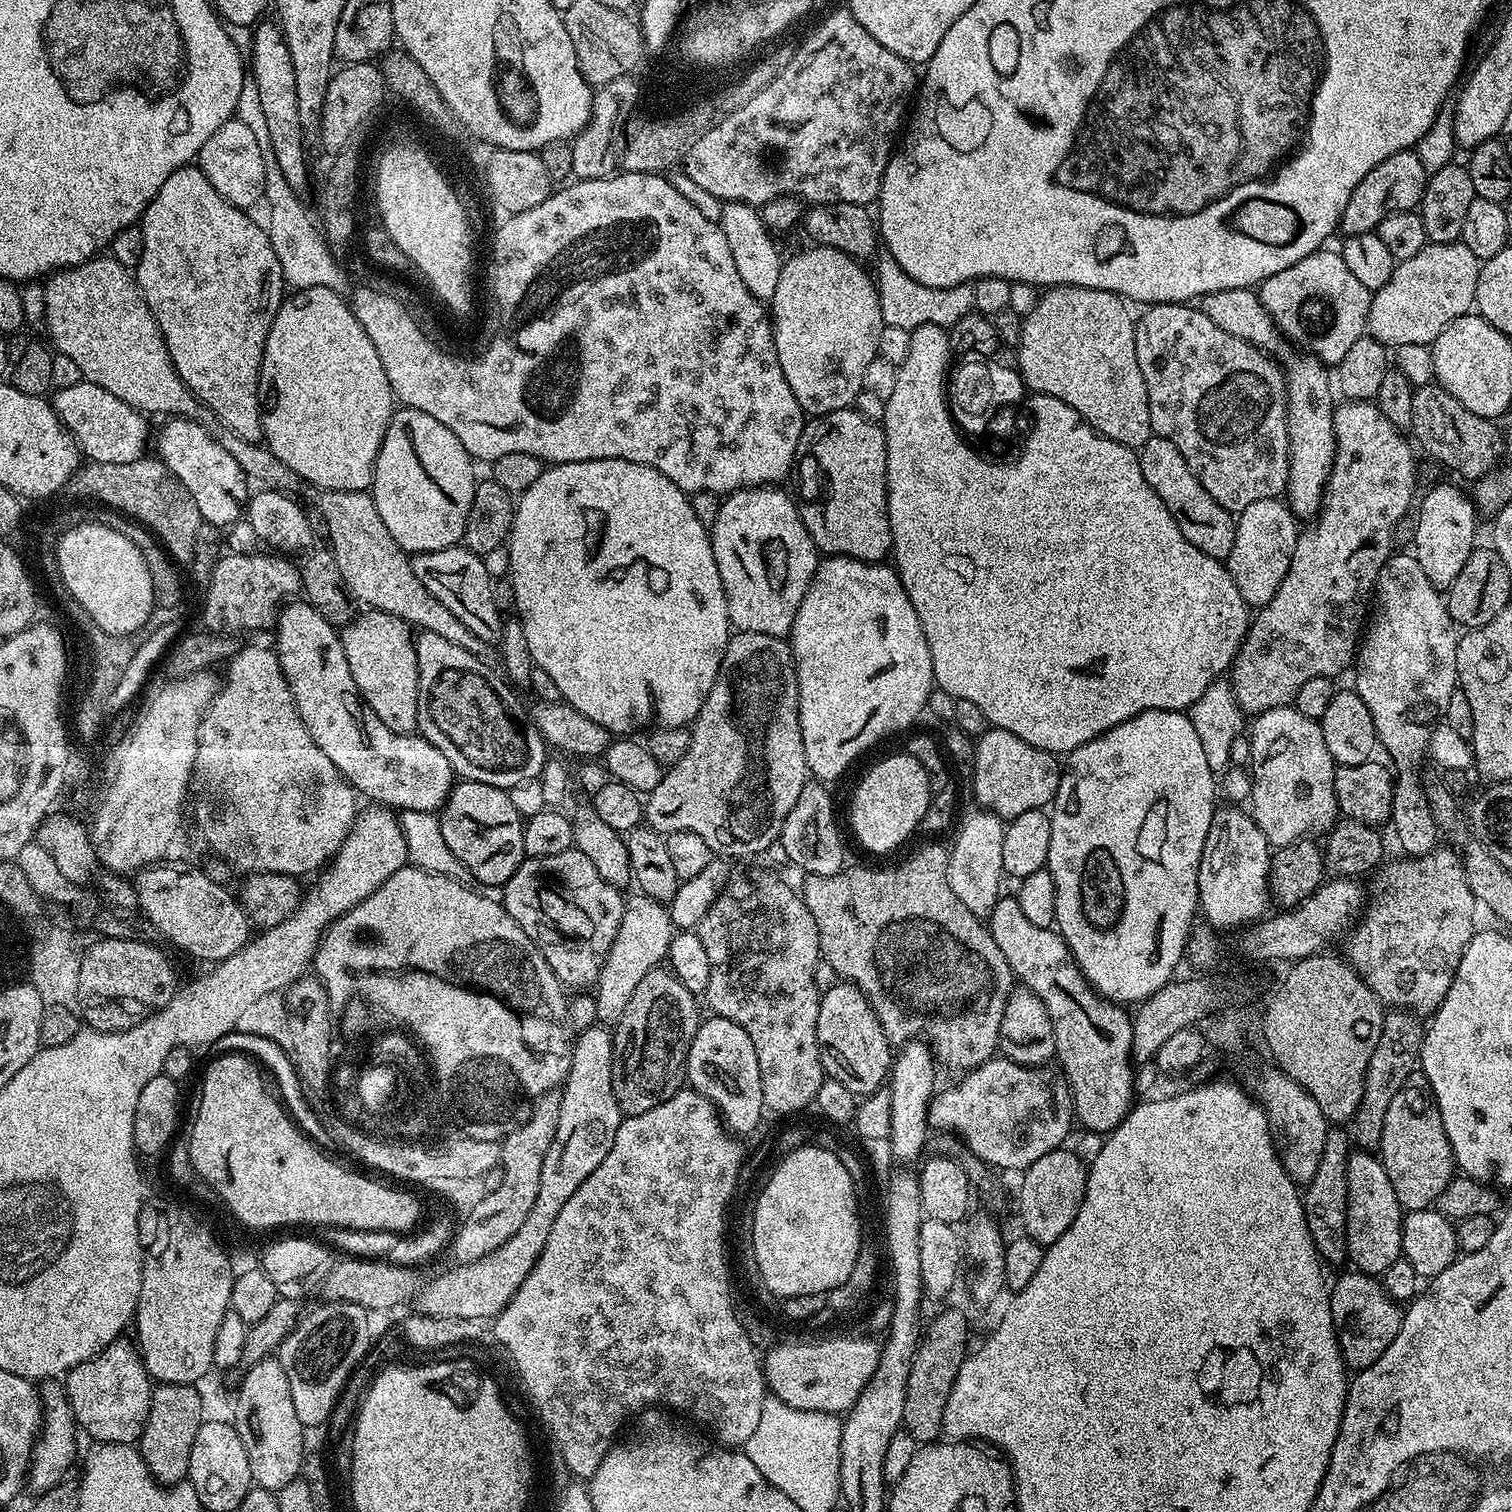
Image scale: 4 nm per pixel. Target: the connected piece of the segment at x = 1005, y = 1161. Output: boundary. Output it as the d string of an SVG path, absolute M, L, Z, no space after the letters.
M993 1058L987 1060L984 1064L979 1064L978 1067L971 1069L967 1073L968 1076L961 1084L956 1084L953 1088L948 1088L944 1093L933 1095L932 1103L928 1105L928 1122L933 1129L941 1128L944 1132L957 1132L960 1135L960 1140L969 1148L971 1155L975 1159L981 1160L982 1163L997 1168L1017 1168L1023 1170L1029 1168L1034 1162L1038 1162L1038 1158L1042 1158L1042 1154L1050 1154L1055 1148L1061 1147L1065 1143L1064 1139L1068 1136L1068 1131L1071 1130L1072 1124L1074 1128L1074 1113L1072 1111L1072 1091L1068 1088L1068 1082L1064 1079L1063 1072L1056 1066L1037 1066L1027 1068L1025 1064L1019 1064L1007 1058Z

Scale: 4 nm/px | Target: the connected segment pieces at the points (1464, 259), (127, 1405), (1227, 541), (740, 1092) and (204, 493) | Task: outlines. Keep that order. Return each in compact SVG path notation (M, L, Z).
M1425 244L1414 258L1399 261L1390 274L1390 282L1372 293L1367 335L1385 346L1431 346L1454 318L1462 318L1473 311L1481 263L1465 244Z
M121 1338L93 1360L82 1362L66 1373L66 1391L72 1417L79 1431L101 1444L135 1445L150 1414L153 1381L150 1379L135 1343Z
M1153 434L1149 440L1138 449L1140 465L1142 466L1142 478L1150 482L1150 490L1166 502L1166 510L1178 522L1178 530L1186 534L1186 542L1193 544L1202 554L1210 554L1210 558L1221 562L1227 561L1230 550L1234 548L1234 534L1236 533L1236 521L1233 513L1228 512L1194 478L1190 466L1186 466L1186 458L1178 454L1178 446L1166 438Z
M715 1014L709 1017L692 1039L686 1065L687 1083L715 1106L729 1132L752 1132L760 1124L760 1112L765 1111L762 1074L758 1070L754 1042L750 1042L750 1034L746 1034L742 1026Z
M172 418L165 424L168 425L161 430L160 437L154 440L154 446L156 442L160 451L157 452L158 459L176 475L182 486L186 486L186 490L190 490L190 498L194 498L198 506L201 521L205 525L217 524L220 530L227 529L229 524L245 515L250 499L250 481L242 466L238 466L238 462L234 462L234 458L198 426L198 422Z

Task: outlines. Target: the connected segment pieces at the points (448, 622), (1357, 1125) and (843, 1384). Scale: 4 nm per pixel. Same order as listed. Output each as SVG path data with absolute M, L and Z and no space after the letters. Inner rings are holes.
M324 490L319 495L316 500L319 515L324 516L326 526L330 526L330 551L338 562L338 570L342 570L344 586L353 601L360 603L361 600L368 610L394 614L411 624L413 629L438 634L438 638L462 646L462 650L482 661L489 659L490 645L470 634L470 630L466 630L466 626L462 626L462 622L458 622L458 618L422 586L422 582L418 582L409 553L403 552L398 542L390 538L390 530L386 530L386 522L382 522L382 514L378 514L378 506L374 506L367 491Z
M1392 1010L1385 1015L1378 1046L1374 1046L1374 1054L1370 1054L1370 1062L1366 1066L1360 1105L1350 1121L1350 1136L1357 1149L1379 1149L1382 1122L1386 1118L1386 1106L1390 1106L1390 1098L1394 1098L1398 1086L1406 1082L1411 1072L1417 1071L1420 1042L1423 1038L1424 1028L1419 1019L1413 1018L1403 1010Z
M866 1337L858 1344L856 1340L836 1340L836 1344L820 1344L820 1348L769 1347L769 1352L762 1356L767 1391L798 1410L847 1414L880 1361L881 1345L875 1342L873 1337Z

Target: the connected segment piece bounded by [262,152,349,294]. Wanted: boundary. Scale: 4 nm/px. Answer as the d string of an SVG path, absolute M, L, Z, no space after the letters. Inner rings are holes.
M262 152L263 165L266 166L264 200L270 210L266 231L278 264L282 268L285 283L294 290L324 288L344 294L349 291L348 276L340 266L341 261L330 251L321 229L312 222L298 198L299 193L286 182L279 169L275 153L268 160L268 152ZM348 288L348 289L347 289Z

